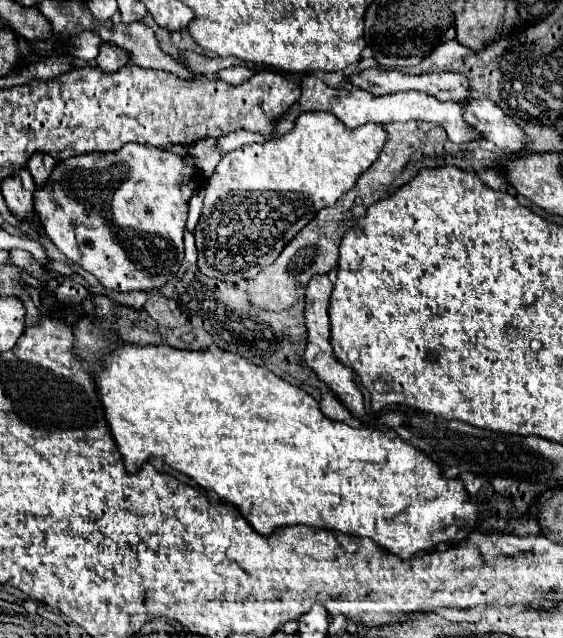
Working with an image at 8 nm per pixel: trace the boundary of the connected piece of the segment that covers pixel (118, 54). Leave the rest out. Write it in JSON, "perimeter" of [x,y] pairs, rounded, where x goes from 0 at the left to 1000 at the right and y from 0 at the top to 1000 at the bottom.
{"perimeter":[[[179,67],[176,86],[169,89],[169,99],[172,99],[176,108],[201,114],[201,111],[211,111],[218,102],[226,102],[229,92],[233,89],[218,74],[208,74],[208,71],[197,71],[197,67]]]}

